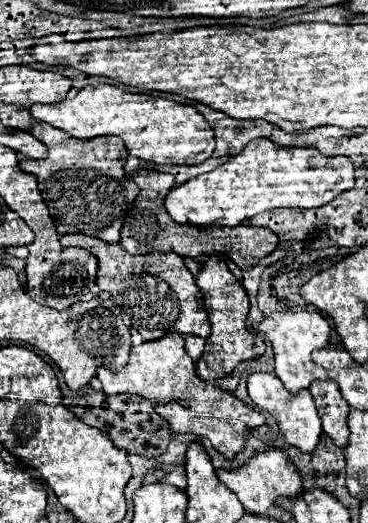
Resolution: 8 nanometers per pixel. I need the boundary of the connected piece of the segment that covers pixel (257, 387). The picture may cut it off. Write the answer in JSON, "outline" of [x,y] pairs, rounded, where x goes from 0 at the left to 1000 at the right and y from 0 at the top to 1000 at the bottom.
{"outline":[[[685,713],[674,721],[674,755],[701,778],[728,786],[750,801],[766,832],[777,836],[777,843],[788,851],[810,855],[826,866],[848,866],[848,859],[864,851],[875,813],[870,813],[864,786],[853,778],[853,763],[848,763],[837,744],[826,744],[815,751],[788,751],[750,717],[739,717],[739,713]]]}

